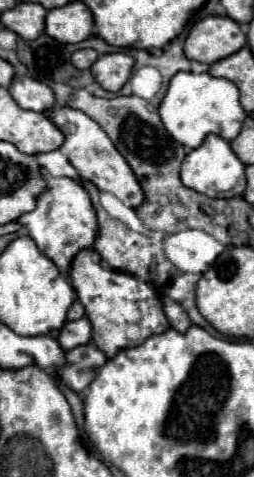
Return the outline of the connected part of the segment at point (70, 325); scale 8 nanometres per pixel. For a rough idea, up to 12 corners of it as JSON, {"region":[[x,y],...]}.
{"region":[[87,318],[67,322],[57,338],[67,352],[91,340]]}

